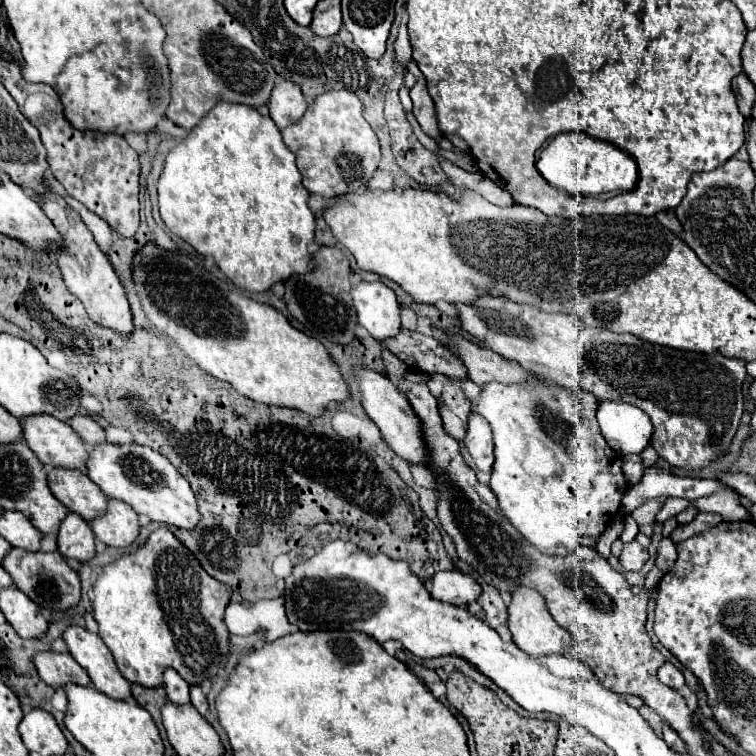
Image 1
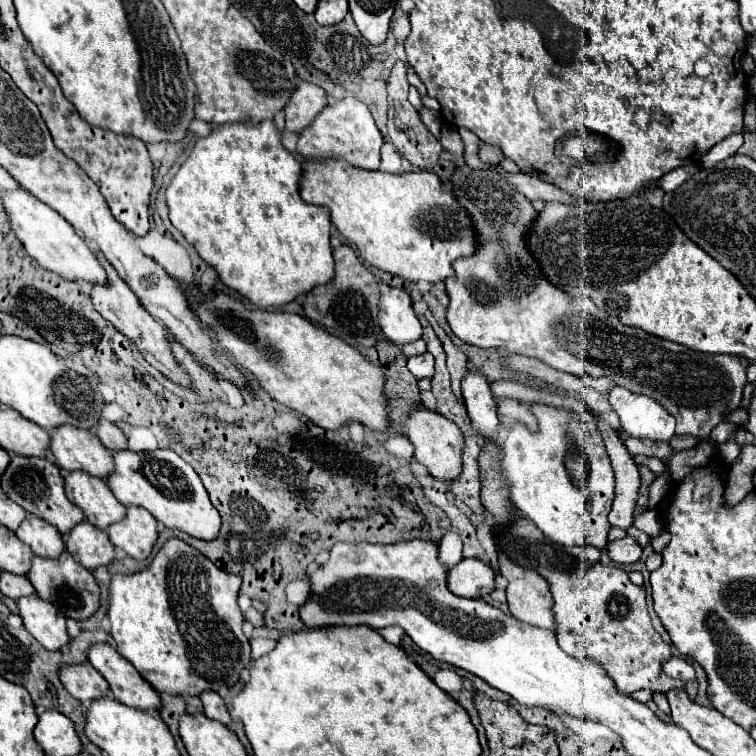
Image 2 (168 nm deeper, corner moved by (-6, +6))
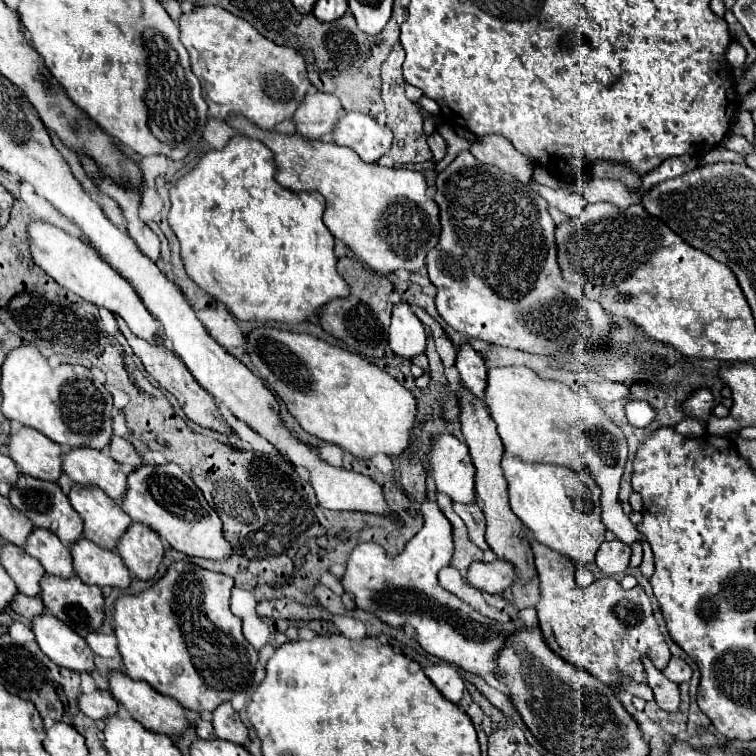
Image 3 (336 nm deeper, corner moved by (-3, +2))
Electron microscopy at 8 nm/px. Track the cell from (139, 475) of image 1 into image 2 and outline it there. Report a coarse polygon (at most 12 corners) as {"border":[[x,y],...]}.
{"border":[[174,450],[114,452],[108,486],[166,528],[216,540],[220,514]]}

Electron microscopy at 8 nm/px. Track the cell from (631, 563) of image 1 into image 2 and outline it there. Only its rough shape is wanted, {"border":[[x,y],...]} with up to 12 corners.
{"border":[[632,536],[608,542],[606,552],[616,564],[632,564],[642,548]]}

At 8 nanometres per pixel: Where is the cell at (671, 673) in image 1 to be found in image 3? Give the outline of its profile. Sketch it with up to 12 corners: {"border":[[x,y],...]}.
{"border":[[675,658],[663,670],[671,682],[691,680],[691,668],[685,660]]}

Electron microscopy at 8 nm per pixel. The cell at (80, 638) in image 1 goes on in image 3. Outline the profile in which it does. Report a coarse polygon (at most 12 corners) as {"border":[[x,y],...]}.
{"border":[[107,672],[113,698],[147,730],[179,736],[183,706],[147,682]]}

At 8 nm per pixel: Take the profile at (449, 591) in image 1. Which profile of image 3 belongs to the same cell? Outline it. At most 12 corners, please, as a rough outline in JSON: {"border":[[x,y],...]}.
{"border":[[503,560],[473,562],[465,582],[487,594],[513,584],[513,566]]}

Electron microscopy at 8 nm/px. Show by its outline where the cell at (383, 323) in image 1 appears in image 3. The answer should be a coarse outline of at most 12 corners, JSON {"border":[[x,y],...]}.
{"border":[[411,306],[393,308],[389,346],[403,358],[425,352],[423,324]]}

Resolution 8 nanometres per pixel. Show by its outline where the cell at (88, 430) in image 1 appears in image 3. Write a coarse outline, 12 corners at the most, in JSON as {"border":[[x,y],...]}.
{"border":[[111,438],[109,456],[131,468],[141,466],[133,444]]}

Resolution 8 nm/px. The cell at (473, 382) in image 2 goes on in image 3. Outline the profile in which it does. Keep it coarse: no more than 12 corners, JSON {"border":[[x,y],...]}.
{"border":[[463,344],[457,354],[457,370],[463,386],[485,400],[485,360]]}

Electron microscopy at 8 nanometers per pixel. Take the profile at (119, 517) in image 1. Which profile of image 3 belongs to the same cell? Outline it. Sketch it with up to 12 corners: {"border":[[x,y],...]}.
{"border":[[133,522],[117,554],[141,580],[155,576],[165,546],[157,532]]}

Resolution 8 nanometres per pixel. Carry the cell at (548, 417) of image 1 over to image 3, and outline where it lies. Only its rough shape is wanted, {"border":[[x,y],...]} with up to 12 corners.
{"border":[[501,460],[533,538],[587,566],[601,488],[569,466]]}

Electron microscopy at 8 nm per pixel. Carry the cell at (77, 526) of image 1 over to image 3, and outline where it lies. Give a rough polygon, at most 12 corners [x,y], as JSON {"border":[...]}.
{"border":[[87,538],[71,546],[73,570],[85,584],[129,586],[113,550]]}

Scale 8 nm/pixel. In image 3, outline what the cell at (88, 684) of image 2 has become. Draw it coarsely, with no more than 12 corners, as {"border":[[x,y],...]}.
{"border":[[107,690],[79,694],[79,710],[103,720],[117,714],[117,700]]}

